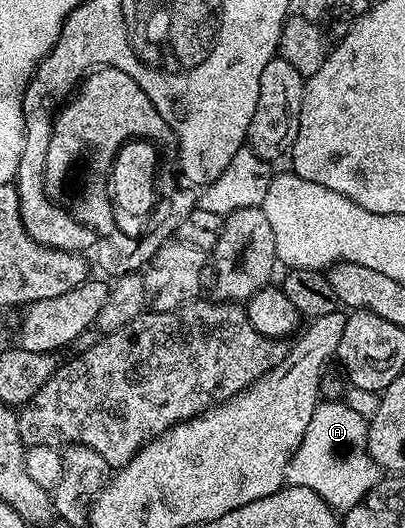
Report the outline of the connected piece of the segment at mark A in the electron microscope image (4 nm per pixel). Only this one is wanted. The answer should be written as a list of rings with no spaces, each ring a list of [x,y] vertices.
[[[321,400],[318,401],[315,408],[315,416],[311,416],[311,424],[307,424],[307,432],[303,432],[303,440],[299,444],[299,448],[291,456],[291,460],[287,464],[287,472],[285,473],[286,483],[290,486],[302,486],[303,488],[311,488],[311,492],[319,492],[319,496],[323,496],[323,500],[328,506],[333,507],[338,512],[344,512],[352,508],[355,504],[359,504],[359,500],[365,498],[365,493],[369,491],[377,481],[379,481],[379,467],[373,463],[367,448],[367,436],[369,435],[369,423],[363,416],[359,416],[359,412],[355,412],[351,408],[347,408],[344,400]]]

